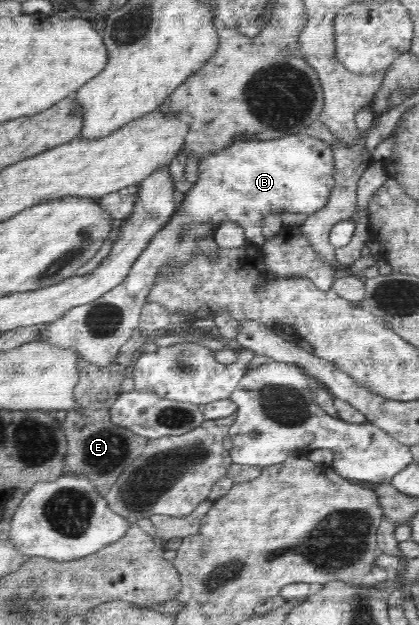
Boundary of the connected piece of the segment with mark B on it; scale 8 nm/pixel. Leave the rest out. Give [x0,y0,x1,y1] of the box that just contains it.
[34,133,333,366]

